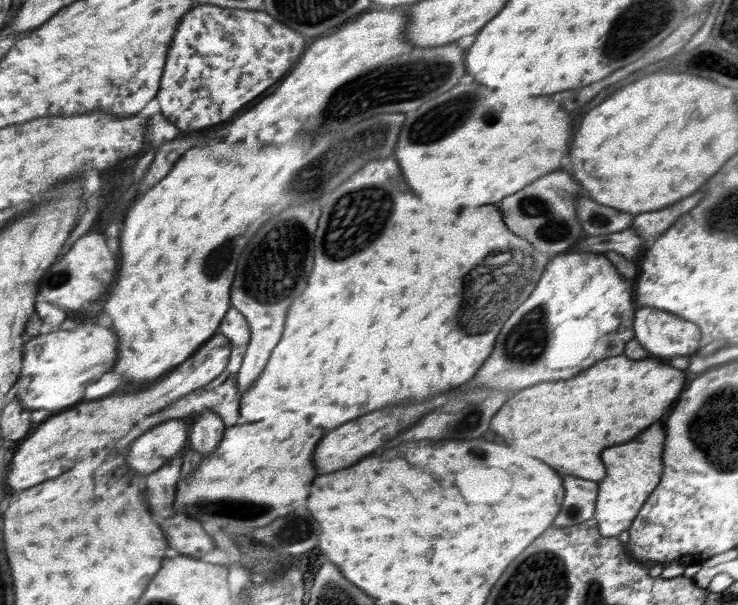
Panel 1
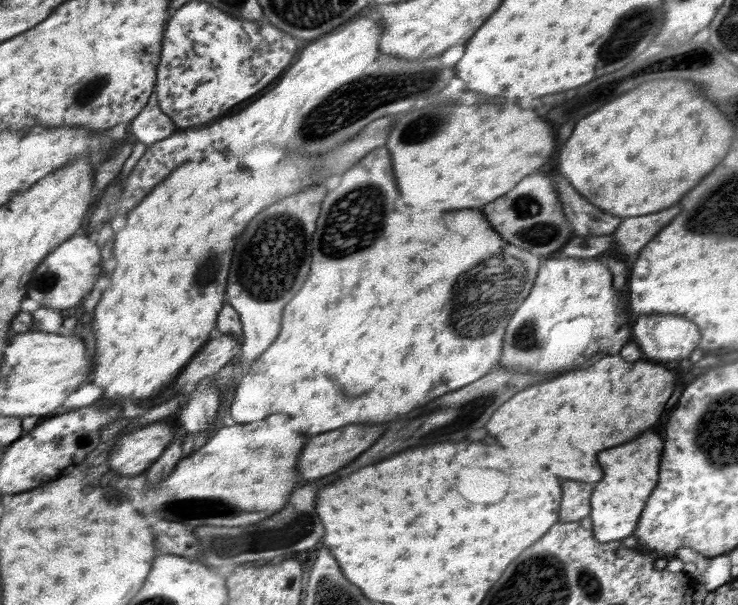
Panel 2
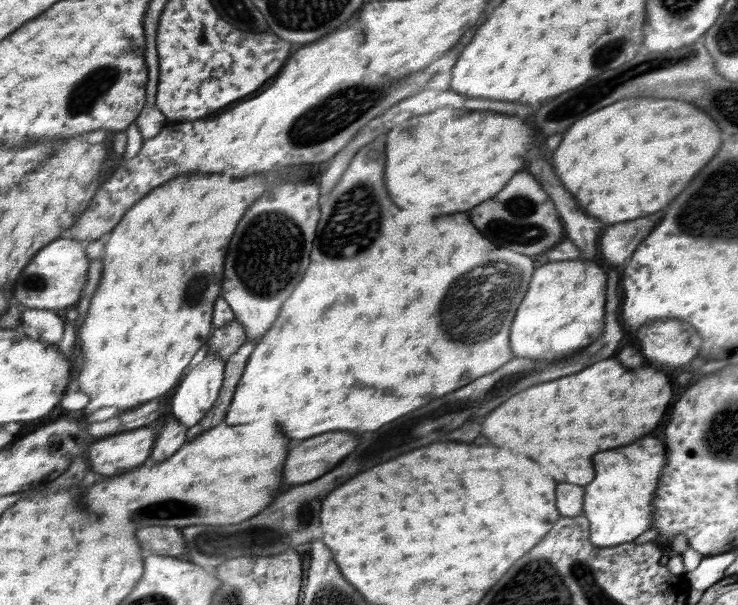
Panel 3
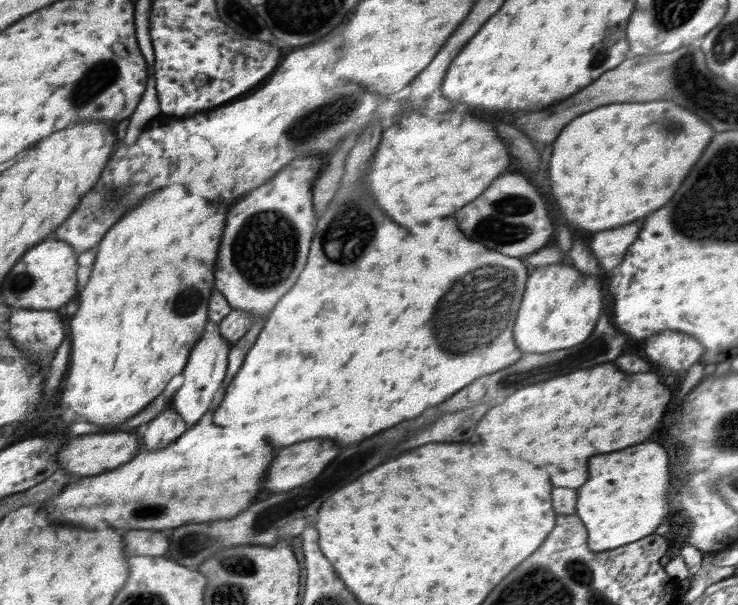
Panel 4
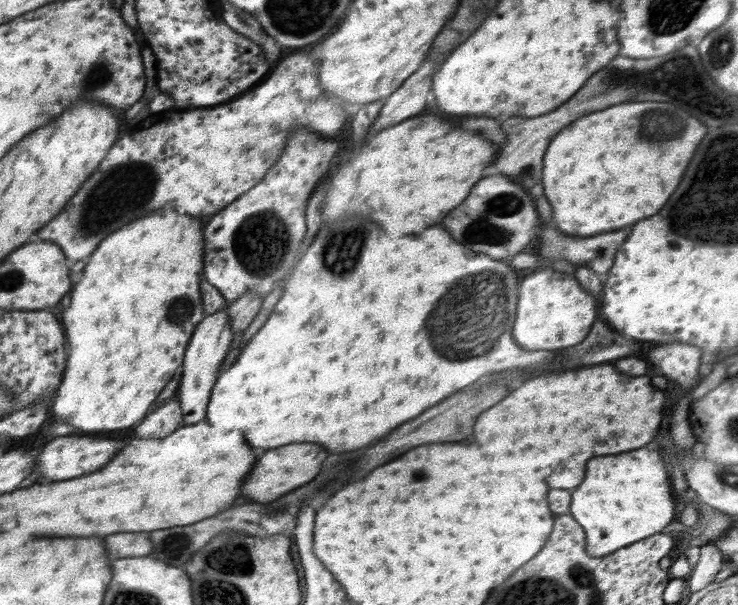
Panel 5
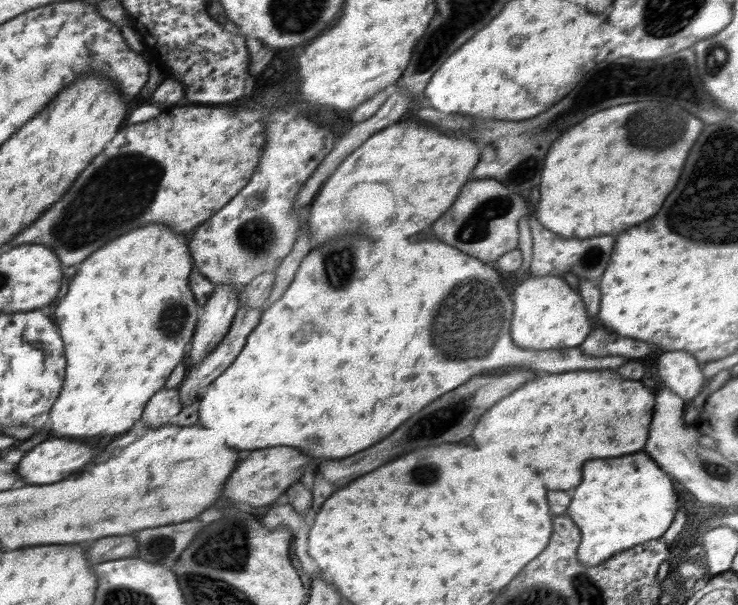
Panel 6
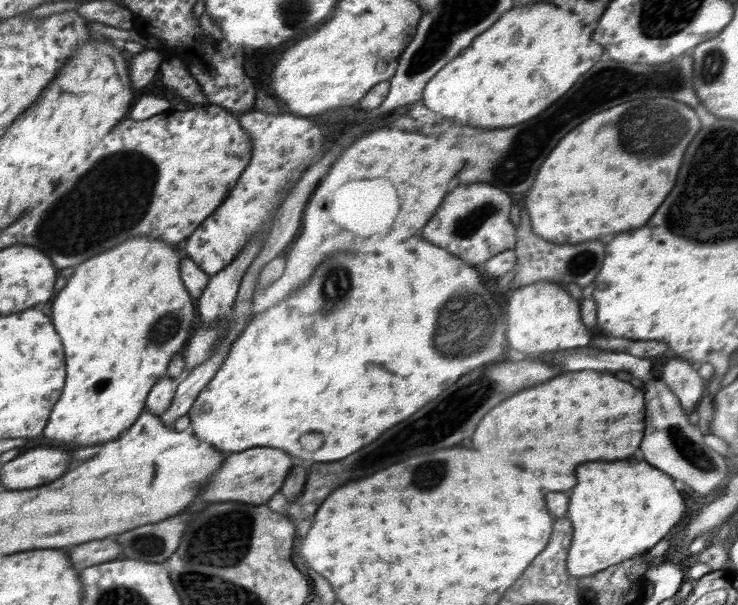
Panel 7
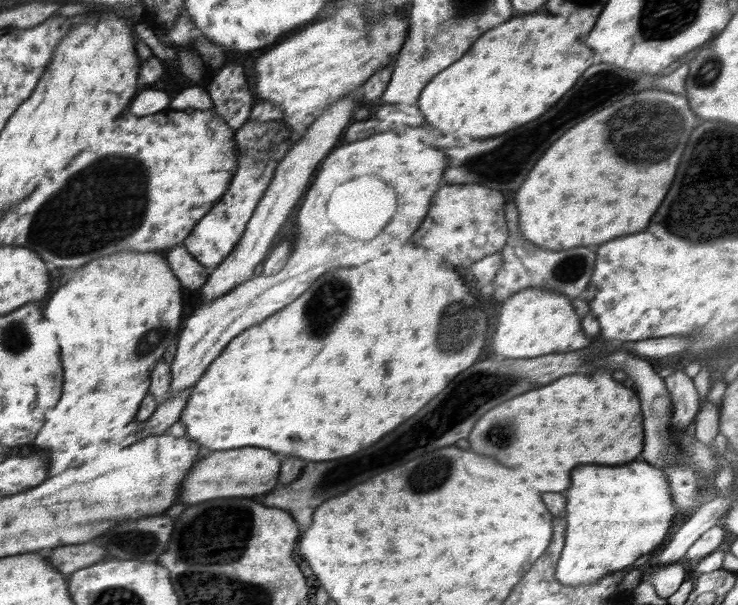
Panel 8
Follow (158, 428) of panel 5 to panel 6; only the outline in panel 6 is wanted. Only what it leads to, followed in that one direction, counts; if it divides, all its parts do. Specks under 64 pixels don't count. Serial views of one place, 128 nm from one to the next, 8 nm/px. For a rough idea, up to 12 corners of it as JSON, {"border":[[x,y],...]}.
{"border":[[178,386],[161,388],[148,401],[139,423],[173,424],[183,404]]}

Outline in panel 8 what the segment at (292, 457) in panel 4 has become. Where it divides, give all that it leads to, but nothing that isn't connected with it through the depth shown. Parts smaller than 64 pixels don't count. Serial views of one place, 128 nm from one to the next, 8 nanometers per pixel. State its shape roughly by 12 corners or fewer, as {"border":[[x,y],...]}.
{"border":[[264,448],[214,452],[194,464],[180,502],[266,495],[280,460]]}

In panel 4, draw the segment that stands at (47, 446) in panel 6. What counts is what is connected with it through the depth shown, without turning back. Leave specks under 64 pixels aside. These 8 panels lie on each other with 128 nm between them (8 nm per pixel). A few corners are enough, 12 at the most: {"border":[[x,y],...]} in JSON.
{"border":[[140,431],[82,435],[62,445],[70,474],[96,476],[136,456]]}

